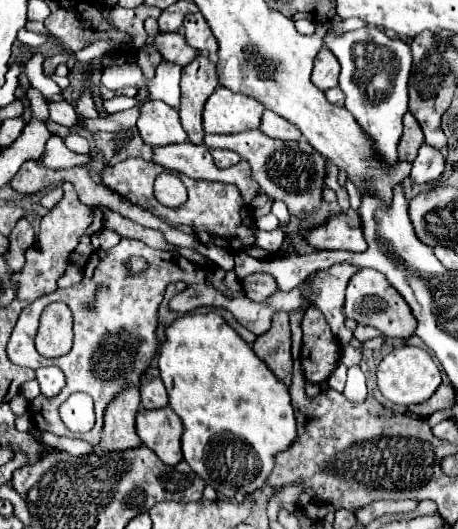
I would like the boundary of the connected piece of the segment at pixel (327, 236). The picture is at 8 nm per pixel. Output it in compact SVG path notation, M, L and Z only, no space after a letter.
M354 210L332 214L328 222L314 228L300 228L298 234L308 246L316 250L366 250L366 242L360 230L360 218Z

